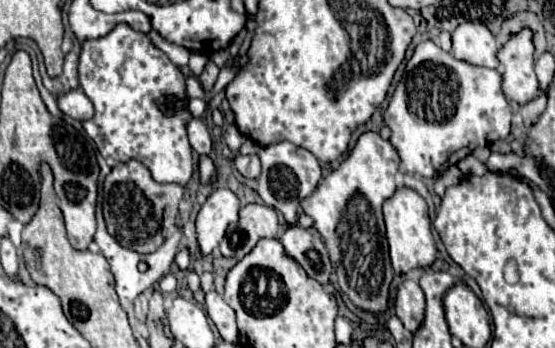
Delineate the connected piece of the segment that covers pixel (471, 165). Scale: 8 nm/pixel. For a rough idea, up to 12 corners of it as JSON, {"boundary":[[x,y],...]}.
{"boundary":[[472,155],[458,163],[464,175],[484,175],[484,163]]}

